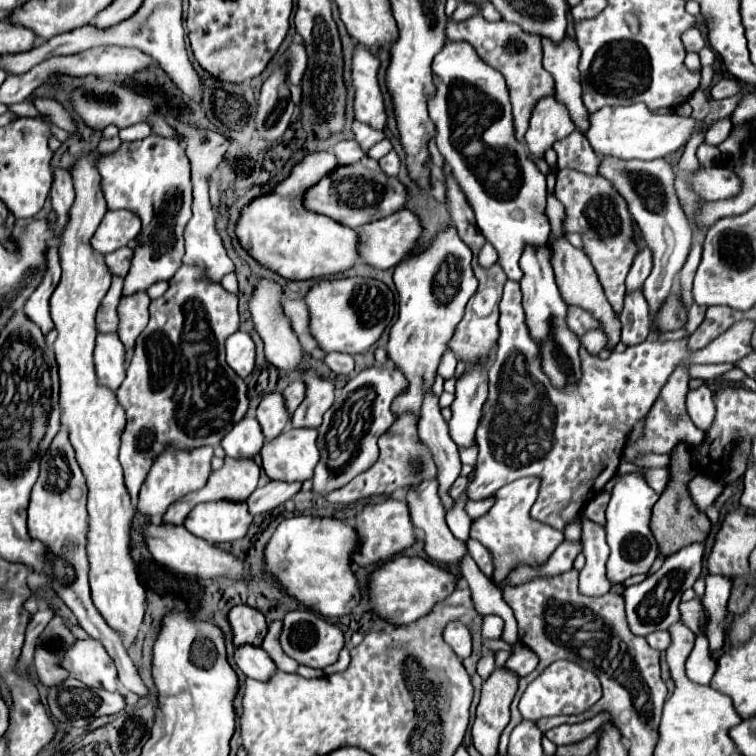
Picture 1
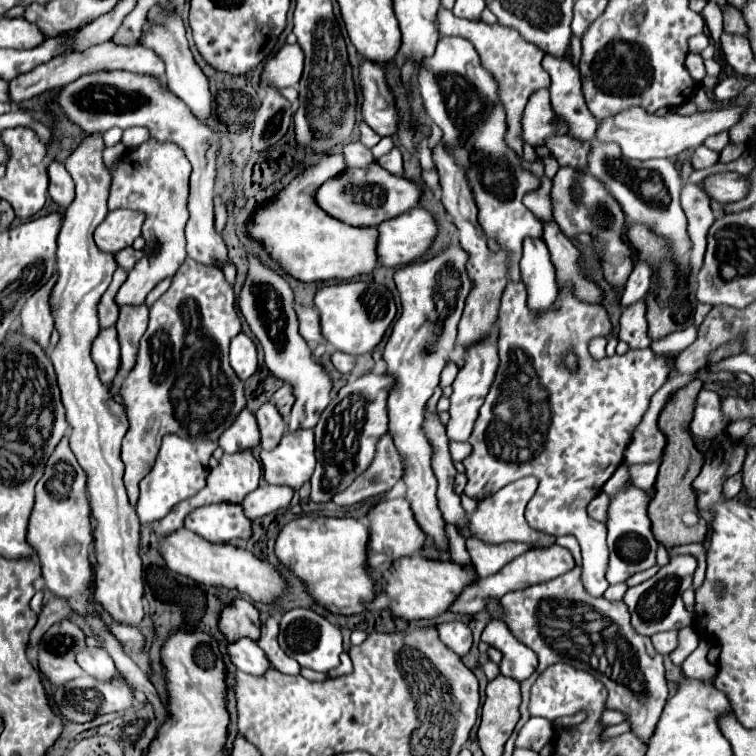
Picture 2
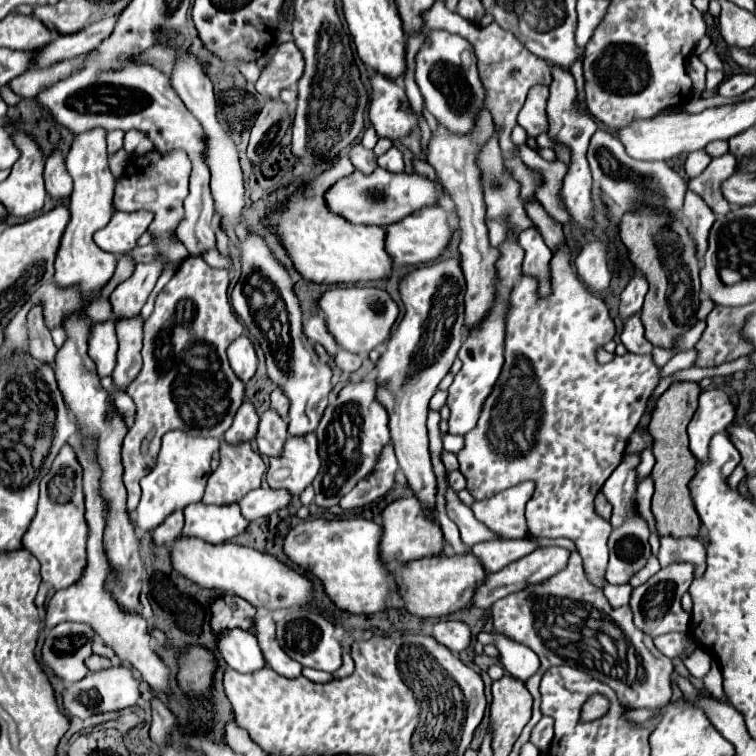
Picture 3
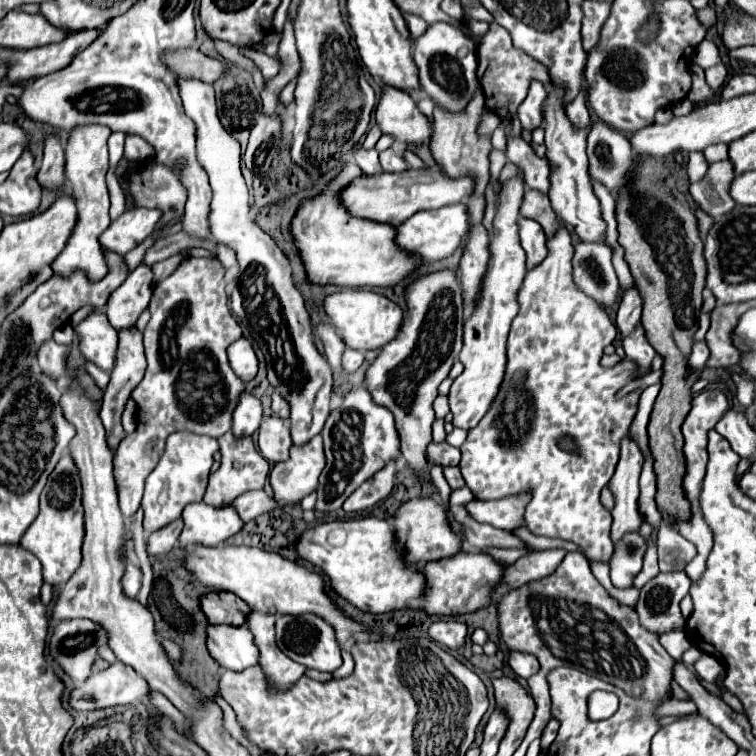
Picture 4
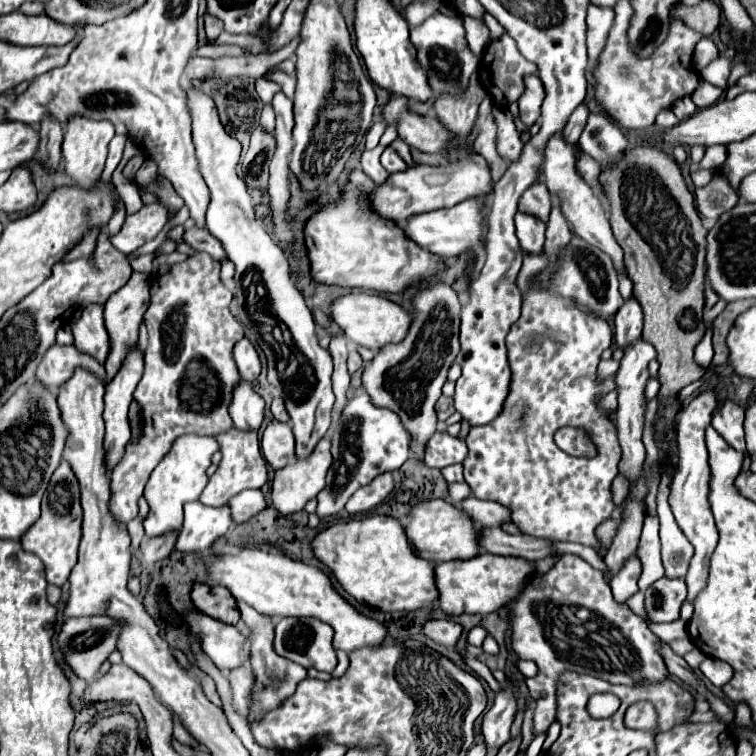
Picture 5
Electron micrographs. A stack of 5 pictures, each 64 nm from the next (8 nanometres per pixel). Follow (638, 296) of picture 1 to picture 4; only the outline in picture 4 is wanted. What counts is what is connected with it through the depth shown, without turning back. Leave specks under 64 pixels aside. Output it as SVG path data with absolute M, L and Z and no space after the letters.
M640 324L628 336L622 338L622 346L626 350L626 358L634 360L642 370L646 370L646 364L650 364L652 358L656 356L656 350L646 340L644 328Z

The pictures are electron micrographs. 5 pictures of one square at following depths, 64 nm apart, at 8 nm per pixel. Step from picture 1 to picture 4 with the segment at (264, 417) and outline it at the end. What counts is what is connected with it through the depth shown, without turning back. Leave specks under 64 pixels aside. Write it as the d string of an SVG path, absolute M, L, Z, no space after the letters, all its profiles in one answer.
M276 414L262 420L258 428L258 450L268 462L282 462L292 446L290 424Z

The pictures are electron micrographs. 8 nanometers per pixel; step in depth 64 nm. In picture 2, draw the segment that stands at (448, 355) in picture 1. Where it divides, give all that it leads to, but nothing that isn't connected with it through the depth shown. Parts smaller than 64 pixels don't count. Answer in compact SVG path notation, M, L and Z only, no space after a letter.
M450 360L450 362L444 366L444 370L442 370L442 376L440 376L440 386L442 386L442 388L450 386L450 384L454 382L456 374L458 374L458 366L456 366L456 362L454 362L454 360Z

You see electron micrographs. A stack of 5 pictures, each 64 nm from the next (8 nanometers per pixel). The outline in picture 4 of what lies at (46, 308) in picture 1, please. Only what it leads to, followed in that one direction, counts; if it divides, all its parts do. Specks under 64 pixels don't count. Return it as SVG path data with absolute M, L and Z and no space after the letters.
M52 338L46 340L36 352L36 360L38 360L40 368L46 374L54 376L56 380L60 380L62 372L66 372L66 368L62 368L62 352L66 352L66 346L56 344Z

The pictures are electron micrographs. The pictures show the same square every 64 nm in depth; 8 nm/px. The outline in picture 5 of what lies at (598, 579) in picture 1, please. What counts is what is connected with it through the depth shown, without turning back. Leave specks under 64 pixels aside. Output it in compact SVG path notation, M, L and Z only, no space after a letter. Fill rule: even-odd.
M554 204L552 208L552 214L550 214L550 220L548 220L548 228L546 228L546 258L548 258L548 266L538 274L538 278L532 282L534 288L528 288L524 294L522 294L522 316L512 324L508 336L506 336L506 346L508 346L508 362L510 362L510 370L512 370L512 382L510 382L510 392L504 400L504 406L502 406L502 412L488 424L482 424L482 426L474 426L470 428L470 434L466 438L466 446L468 446L468 454L462 462L464 466L464 480L466 484L472 488L472 494L480 500L494 500L494 502L500 502L504 504L506 508L510 508L512 512L512 520L514 524L520 526L520 530L528 536L534 536L534 538L556 538L556 540L570 540L570 542L578 542L578 544L586 544L586 546L592 546L598 554L606 552L606 548L598 542L596 538L596 528L606 522L614 510L614 504L610 500L610 482L616 478L618 474L618 460L621 458L621 448L618 443L618 431L617 431L617 420L616 412L617 410L612 410L607 412L604 408L600 408L600 400L614 390L616 386L616 374L608 376L606 380L598 382L598 362L600 362L600 356L602 352L612 344L612 328L606 320L602 318L596 318L584 310L578 308L576 300L572 298L564 298L564 296L558 296L558 292L550 286L550 284L538 284L538 280L544 280L544 282L550 282L552 276L558 272L558 266L562 262L562 250L566 248L566 244L570 242L570 228L568 228L568 222L562 214L562 210L558 208L558 204ZM562 426L578 426L582 430L586 430L586 434L590 436L590 440L594 442L596 446L596 456L592 460L578 460L578 458L572 458L572 456L566 456L562 454L562 450L554 444L554 434L558 428ZM606 439L613 439L613 444L606 444Z

